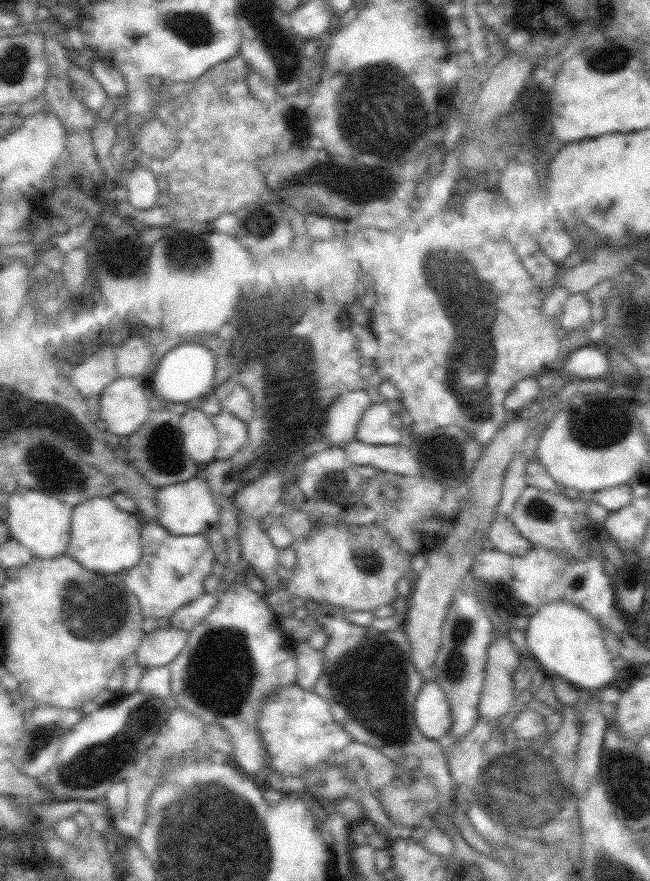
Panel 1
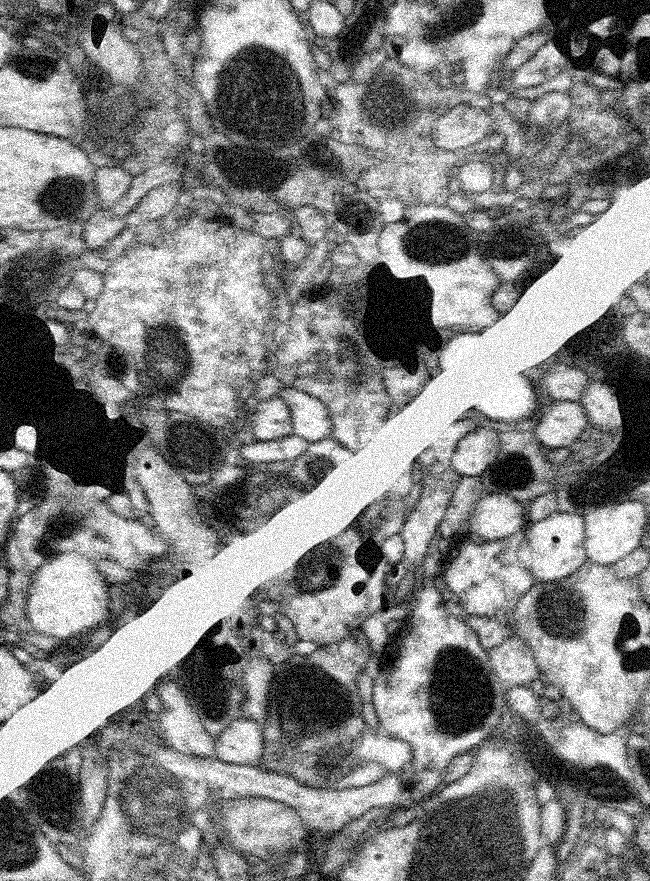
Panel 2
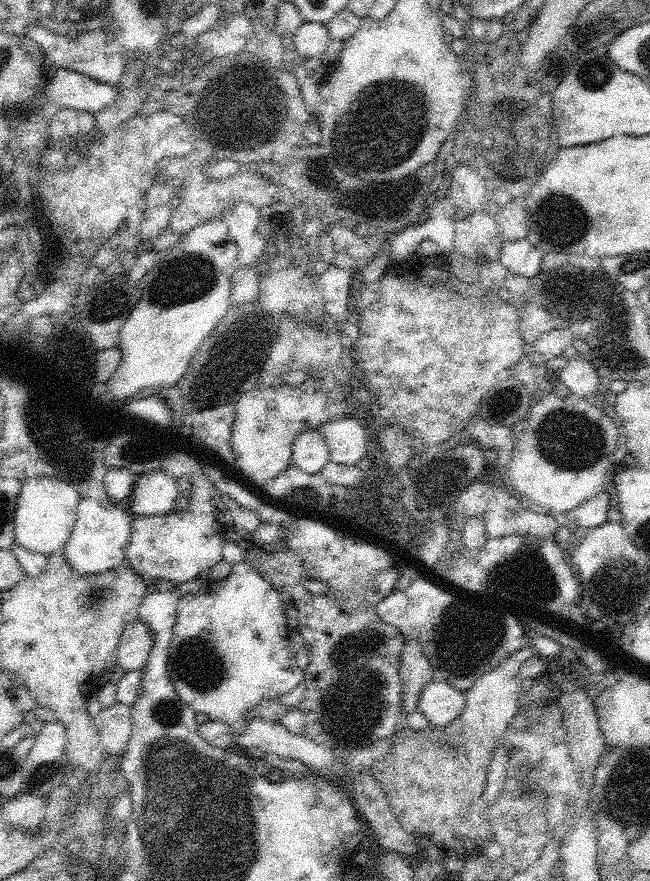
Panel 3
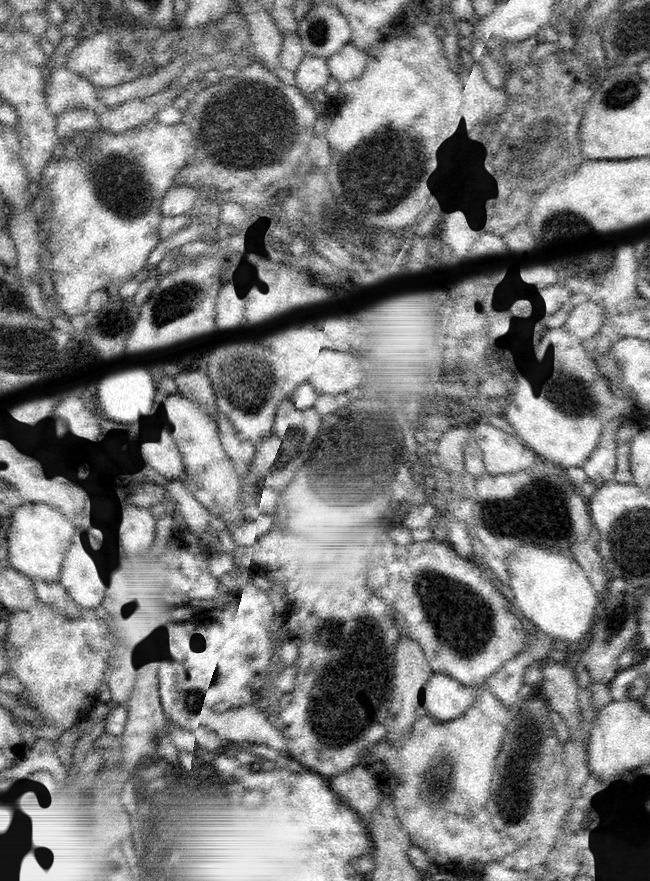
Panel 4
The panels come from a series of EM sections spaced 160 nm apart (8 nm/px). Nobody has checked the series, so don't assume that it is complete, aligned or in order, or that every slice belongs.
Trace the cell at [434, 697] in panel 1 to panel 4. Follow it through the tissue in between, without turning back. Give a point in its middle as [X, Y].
[445, 699]

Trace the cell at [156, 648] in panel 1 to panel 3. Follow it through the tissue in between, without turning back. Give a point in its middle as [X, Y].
[136, 644]

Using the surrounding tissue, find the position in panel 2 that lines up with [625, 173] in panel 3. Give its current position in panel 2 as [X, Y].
[11, 162]

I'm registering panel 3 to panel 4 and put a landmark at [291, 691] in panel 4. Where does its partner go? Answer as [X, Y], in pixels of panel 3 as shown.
[300, 695]

